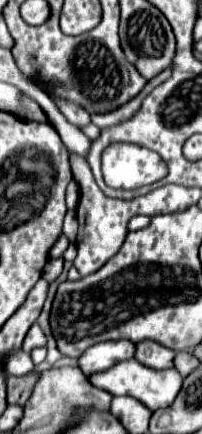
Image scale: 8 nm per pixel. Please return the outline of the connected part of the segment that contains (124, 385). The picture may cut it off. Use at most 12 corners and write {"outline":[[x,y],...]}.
{"outline":[[127,360],[89,380],[149,410],[171,406],[183,378]]}

